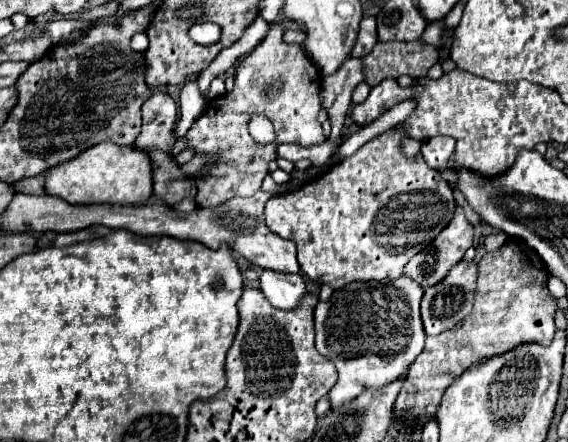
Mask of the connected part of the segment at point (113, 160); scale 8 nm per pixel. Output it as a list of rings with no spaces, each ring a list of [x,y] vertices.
[[[104,141],[90,147],[76,159],[48,169],[46,191],[72,205],[146,203],[152,195],[152,163],[144,151],[136,151],[134,147],[118,147],[116,143]]]

